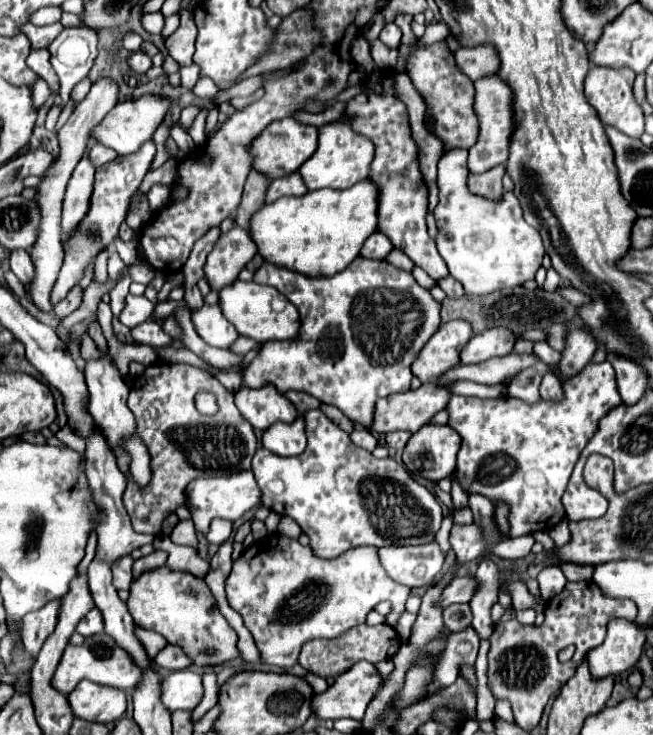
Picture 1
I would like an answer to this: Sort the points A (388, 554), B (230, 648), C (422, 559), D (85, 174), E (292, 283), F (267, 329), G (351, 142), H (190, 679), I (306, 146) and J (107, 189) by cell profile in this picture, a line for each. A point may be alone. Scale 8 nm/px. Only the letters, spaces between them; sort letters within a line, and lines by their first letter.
A C
B
D
E
F
G
H
I
J

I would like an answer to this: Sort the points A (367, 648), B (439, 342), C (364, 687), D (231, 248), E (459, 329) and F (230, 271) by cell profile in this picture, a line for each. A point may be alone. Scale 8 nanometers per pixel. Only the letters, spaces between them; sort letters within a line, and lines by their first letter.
A
B E
C
D F

